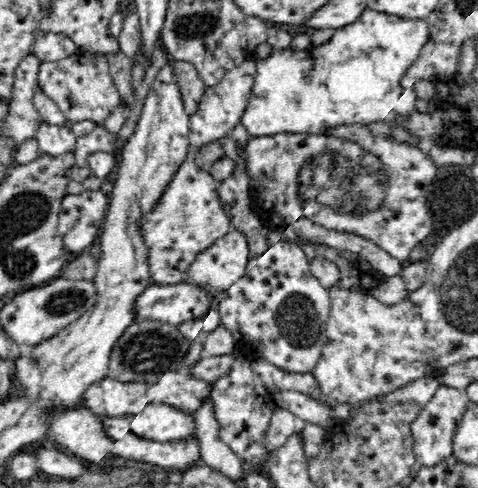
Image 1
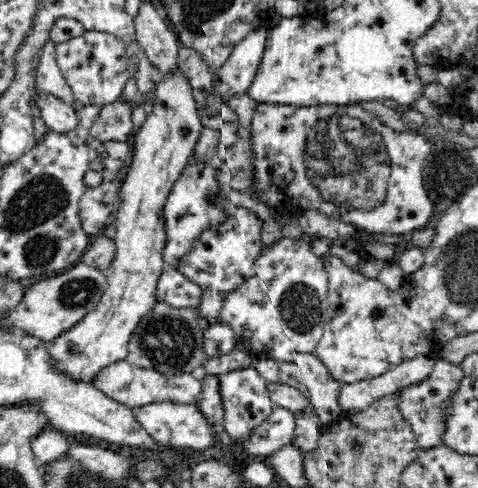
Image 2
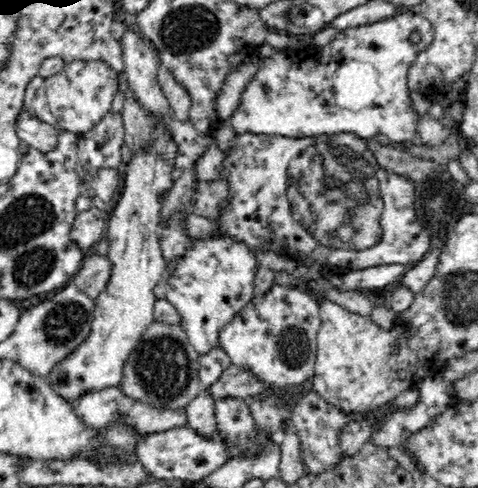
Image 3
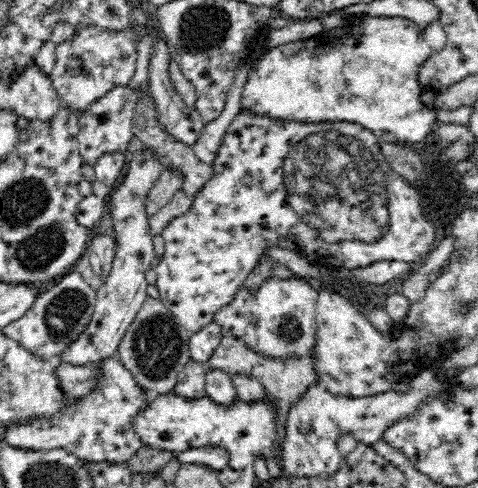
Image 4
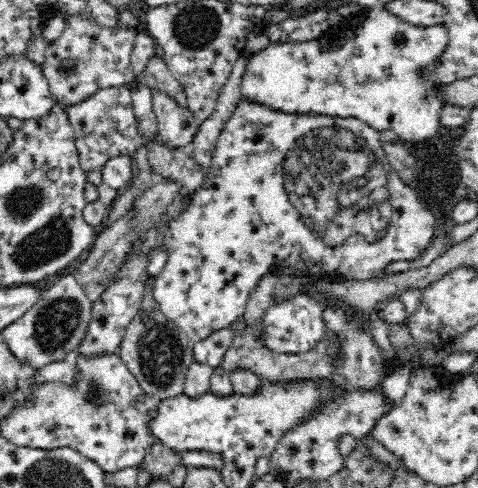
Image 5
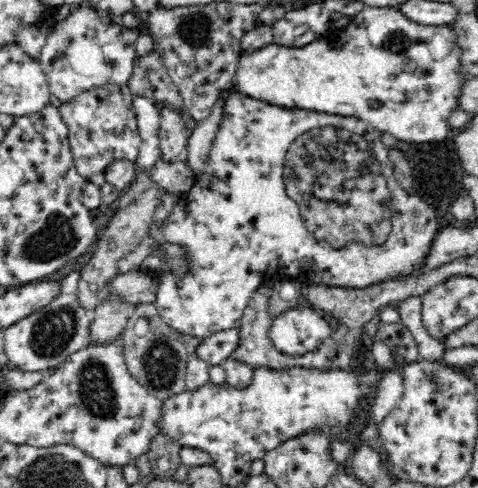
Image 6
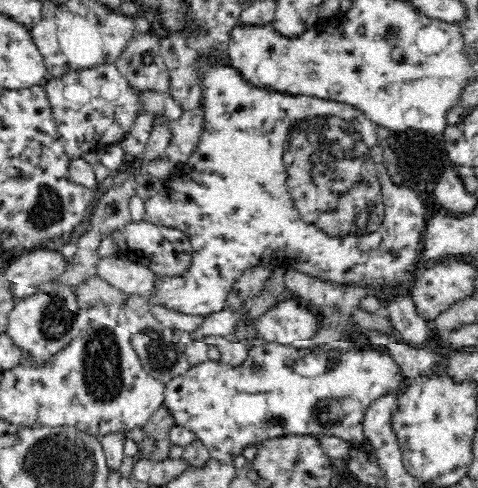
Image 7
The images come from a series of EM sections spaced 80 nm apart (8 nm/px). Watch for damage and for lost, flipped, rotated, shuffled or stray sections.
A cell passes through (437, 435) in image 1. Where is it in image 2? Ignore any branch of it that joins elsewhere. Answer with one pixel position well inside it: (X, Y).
(421, 405)

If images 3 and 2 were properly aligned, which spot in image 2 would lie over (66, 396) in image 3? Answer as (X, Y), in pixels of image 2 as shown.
(74, 365)

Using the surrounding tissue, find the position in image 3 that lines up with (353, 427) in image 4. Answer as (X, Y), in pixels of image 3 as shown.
(358, 434)

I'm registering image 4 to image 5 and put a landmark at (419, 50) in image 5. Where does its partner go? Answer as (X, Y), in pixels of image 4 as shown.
(422, 49)

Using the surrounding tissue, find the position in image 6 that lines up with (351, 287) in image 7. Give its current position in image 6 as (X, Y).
(362, 302)

